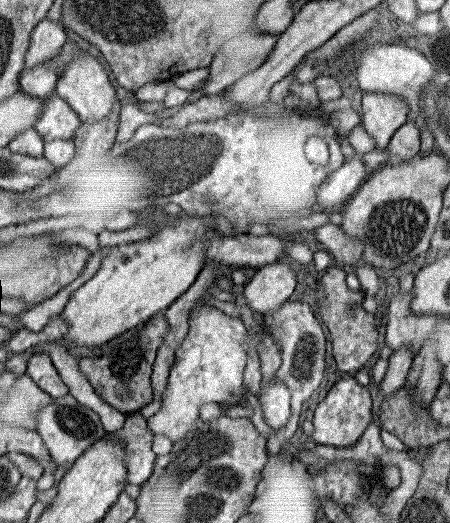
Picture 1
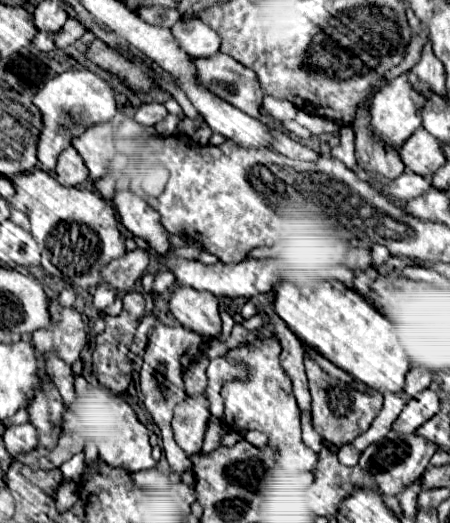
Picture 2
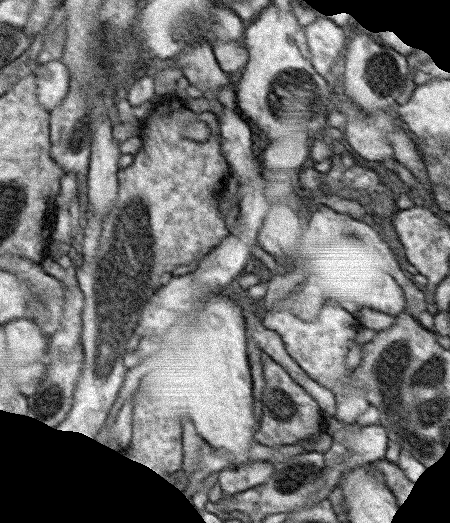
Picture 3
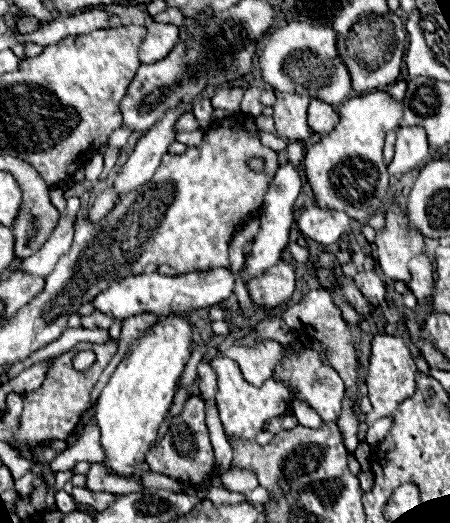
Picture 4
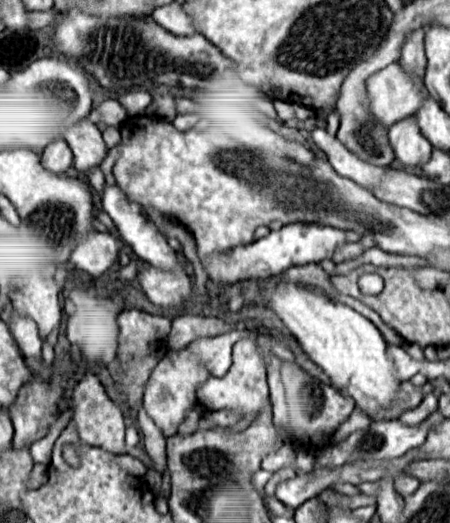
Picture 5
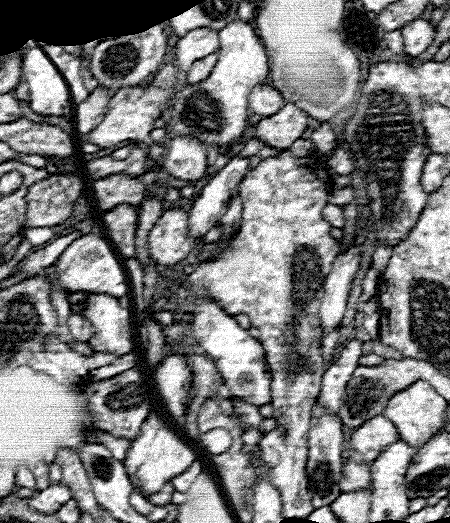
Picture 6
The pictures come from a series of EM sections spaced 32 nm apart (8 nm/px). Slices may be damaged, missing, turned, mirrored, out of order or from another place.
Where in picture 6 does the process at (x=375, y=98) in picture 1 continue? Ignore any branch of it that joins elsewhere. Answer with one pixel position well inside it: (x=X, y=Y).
(x=280, y=131)

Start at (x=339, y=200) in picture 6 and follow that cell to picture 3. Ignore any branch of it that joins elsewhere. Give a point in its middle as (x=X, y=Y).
(x=125, y=111)

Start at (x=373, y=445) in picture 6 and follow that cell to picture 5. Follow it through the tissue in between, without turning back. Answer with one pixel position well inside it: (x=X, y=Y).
(x=409, y=147)

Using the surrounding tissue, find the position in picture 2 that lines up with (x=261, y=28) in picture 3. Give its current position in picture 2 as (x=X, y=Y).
(x=33, y=181)

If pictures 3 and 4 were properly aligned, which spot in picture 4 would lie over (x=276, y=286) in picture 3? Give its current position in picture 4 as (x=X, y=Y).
(x=241, y=334)

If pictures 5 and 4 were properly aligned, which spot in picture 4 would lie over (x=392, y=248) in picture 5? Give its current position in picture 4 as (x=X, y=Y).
(x=50, y=337)

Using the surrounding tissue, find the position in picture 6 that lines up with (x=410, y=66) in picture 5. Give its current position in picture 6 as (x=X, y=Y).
(x=445, y=419)

